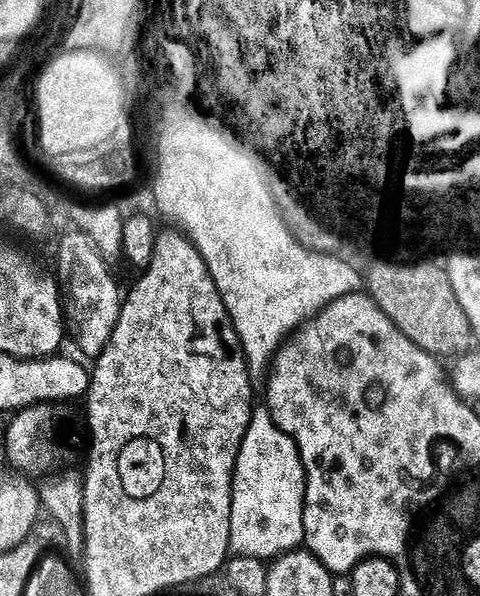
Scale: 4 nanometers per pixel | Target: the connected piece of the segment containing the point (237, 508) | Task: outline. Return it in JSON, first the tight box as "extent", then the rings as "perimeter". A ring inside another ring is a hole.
{"extent":[229,409,306,560],"perimeter":[[[254,409],[253,419],[247,430],[247,436],[241,445],[241,452],[237,457],[237,470],[233,474],[233,503],[231,504],[231,540],[229,541],[232,553],[243,558],[260,558],[262,560],[276,560],[282,554],[291,554],[306,545],[305,541],[305,465],[297,447],[297,441],[287,432],[283,432],[269,415],[268,409]]]}

